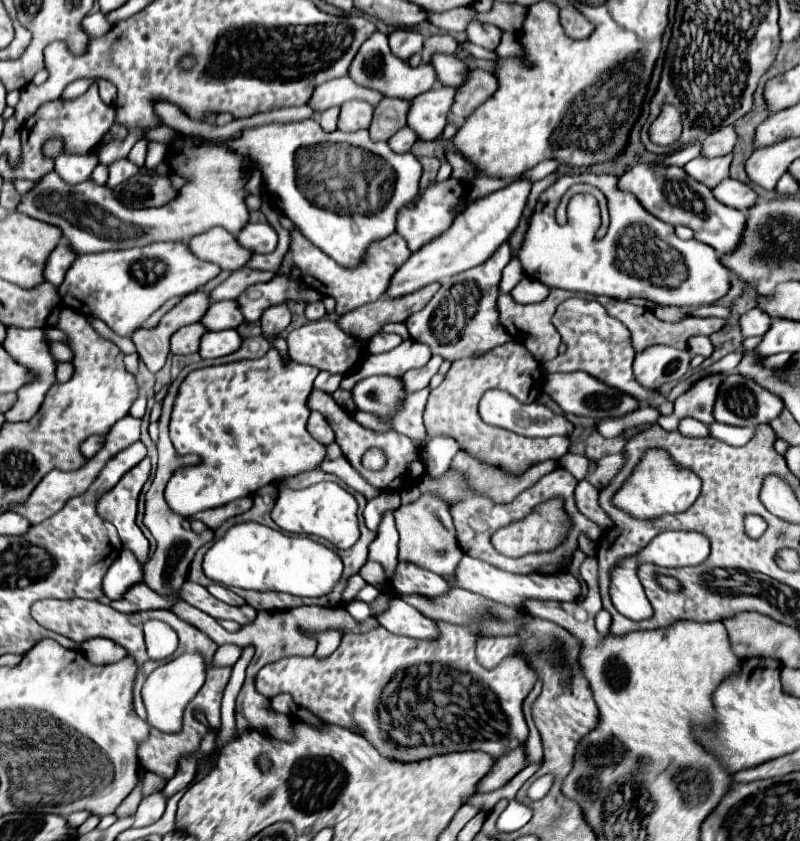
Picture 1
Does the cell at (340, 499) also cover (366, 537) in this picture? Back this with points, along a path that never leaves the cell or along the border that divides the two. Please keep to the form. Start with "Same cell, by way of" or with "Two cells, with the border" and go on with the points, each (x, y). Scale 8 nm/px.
Two cells, with the border (337, 551), (352, 548), (359, 541), (361, 535), (357, 516), (358, 502), (350, 492), (343, 488), (343, 485)

